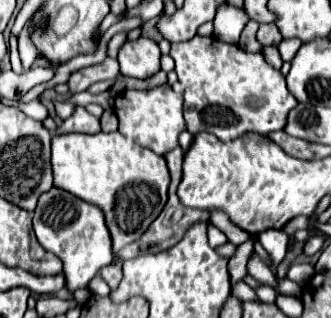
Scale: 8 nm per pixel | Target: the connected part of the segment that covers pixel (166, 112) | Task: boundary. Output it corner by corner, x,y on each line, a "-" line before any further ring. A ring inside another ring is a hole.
162,85
150,91
126,91
116,97
114,111
120,119
120,133
132,137
138,145
152,149
158,155
178,147
178,135
186,129
182,117
182,97
172,91
170,85

